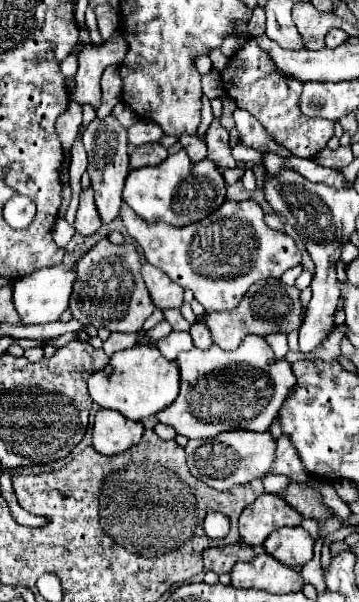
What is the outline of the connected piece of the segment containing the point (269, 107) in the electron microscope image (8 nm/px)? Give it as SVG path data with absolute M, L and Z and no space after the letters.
M250 36L242 48L230 58L228 66L220 72L224 92L236 102L238 108L248 110L274 138L276 144L290 150L294 156L310 158L322 148L326 148L326 142L334 136L334 122L332 120L318 120L308 118L298 108L298 100L302 96L304 84L298 84L298 80L290 80L290 76L282 76L278 68L274 68L274 62L262 48L258 48L258 40Z

